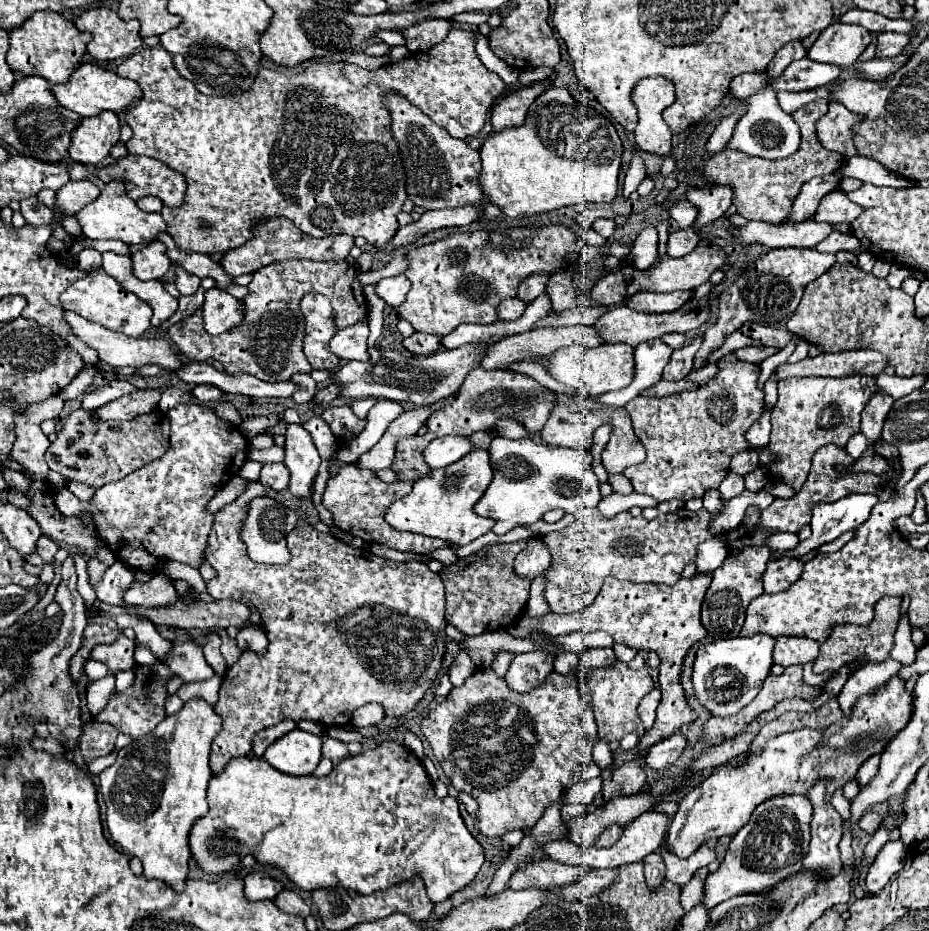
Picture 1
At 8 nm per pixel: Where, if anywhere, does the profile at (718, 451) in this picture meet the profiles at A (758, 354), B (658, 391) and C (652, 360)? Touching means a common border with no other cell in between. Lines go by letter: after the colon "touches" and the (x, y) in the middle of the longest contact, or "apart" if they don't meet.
A: touches (746, 360)
B: touches (669, 395)
C: touches (632, 399)

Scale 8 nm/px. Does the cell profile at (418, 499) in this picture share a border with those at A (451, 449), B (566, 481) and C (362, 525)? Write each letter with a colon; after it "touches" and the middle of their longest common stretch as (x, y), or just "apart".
A: touches (455, 462)
B: touches (485, 491)
C: touches (405, 530)

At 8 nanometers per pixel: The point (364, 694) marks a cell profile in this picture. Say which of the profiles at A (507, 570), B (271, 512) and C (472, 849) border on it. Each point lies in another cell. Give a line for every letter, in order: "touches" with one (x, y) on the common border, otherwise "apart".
A: touches (444, 596)
B: touches (245, 544)
C: touches (227, 764)

